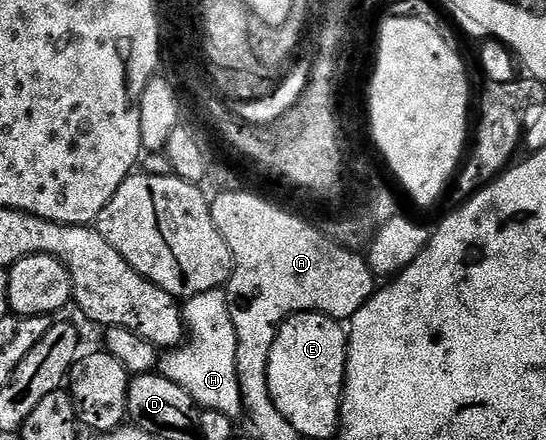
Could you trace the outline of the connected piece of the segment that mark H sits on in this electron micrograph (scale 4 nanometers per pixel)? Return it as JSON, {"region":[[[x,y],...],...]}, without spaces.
{"region":[[[213,288],[189,297],[185,303],[182,319],[186,321],[188,339],[161,357],[161,375],[184,389],[199,409],[218,410],[220,414],[233,418],[241,417],[244,409],[236,370],[236,326],[232,326],[228,314],[225,291]]]}

